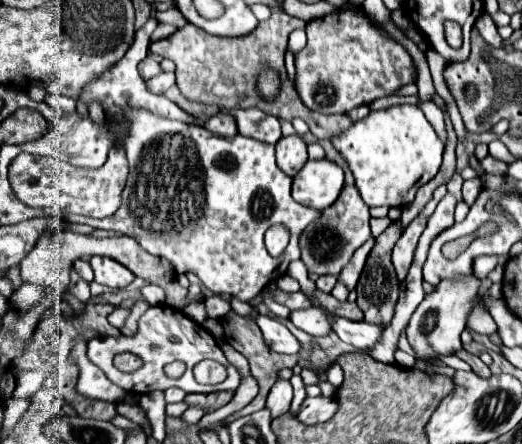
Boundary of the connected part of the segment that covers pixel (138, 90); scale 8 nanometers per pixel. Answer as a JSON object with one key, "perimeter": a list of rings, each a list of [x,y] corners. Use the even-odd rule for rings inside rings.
{"perimeter":[[[153,18],[147,20],[147,24],[141,30],[135,32],[135,40],[133,40],[131,48],[127,50],[127,54],[109,72],[105,72],[97,82],[89,84],[83,90],[81,100],[85,104],[89,104],[91,100],[99,100],[101,106],[103,106],[103,110],[105,112],[113,112],[113,114],[119,112],[125,106],[135,106],[135,108],[147,108],[147,110],[151,110],[155,114],[161,114],[161,116],[167,116],[167,118],[173,118],[173,120],[181,120],[181,122],[187,122],[187,124],[197,124],[189,114],[185,114],[179,106],[175,106],[173,102],[169,102],[165,96],[157,96],[157,94],[149,92],[147,86],[145,86],[145,80],[137,72],[137,64],[147,56],[147,48],[149,48],[149,42],[151,42],[149,38],[151,38],[155,26],[157,26],[157,20],[153,20]]]}

